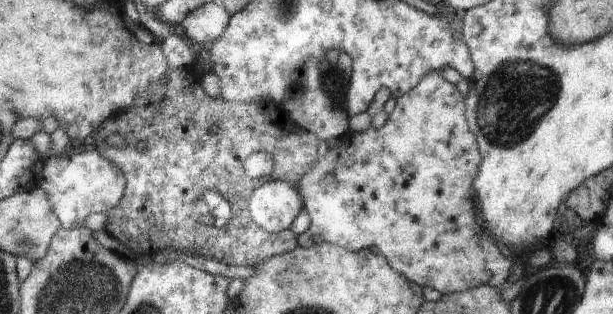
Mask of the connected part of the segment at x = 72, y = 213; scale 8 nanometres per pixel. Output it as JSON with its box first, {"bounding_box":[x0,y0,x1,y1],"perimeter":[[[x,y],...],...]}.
{"bounding_box":[40,151,125,228],"perimeter":[[[84,151],[76,155],[51,157],[46,165],[40,187],[48,191],[54,213],[66,228],[85,226],[88,215],[106,213],[115,210],[125,191],[125,178],[121,168],[100,153]]]}

